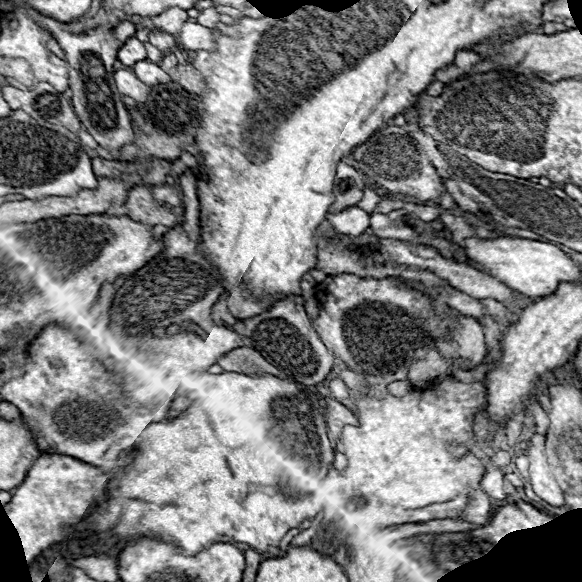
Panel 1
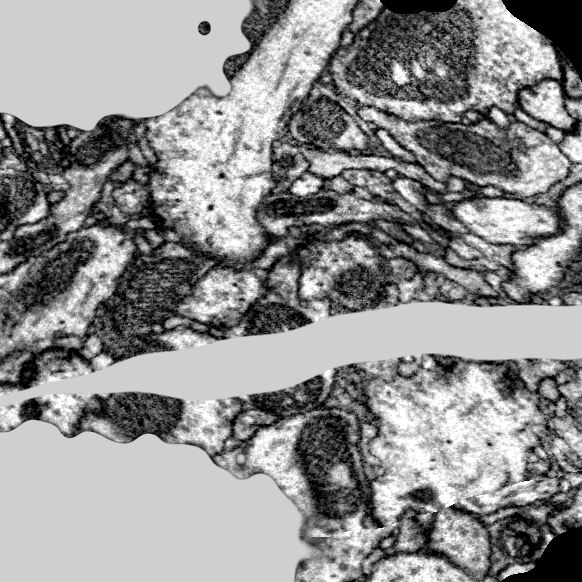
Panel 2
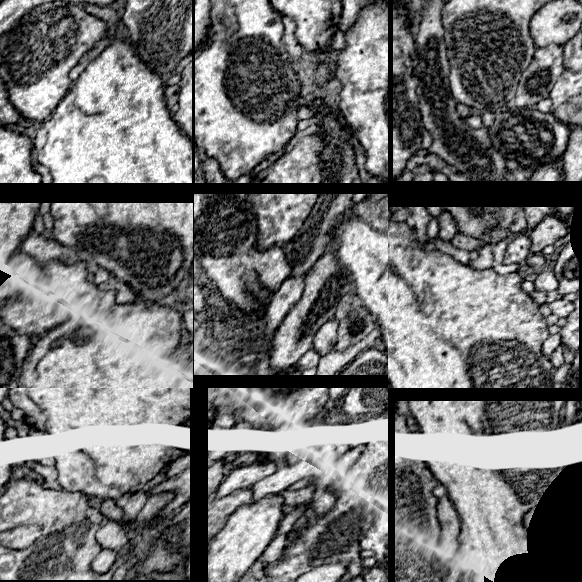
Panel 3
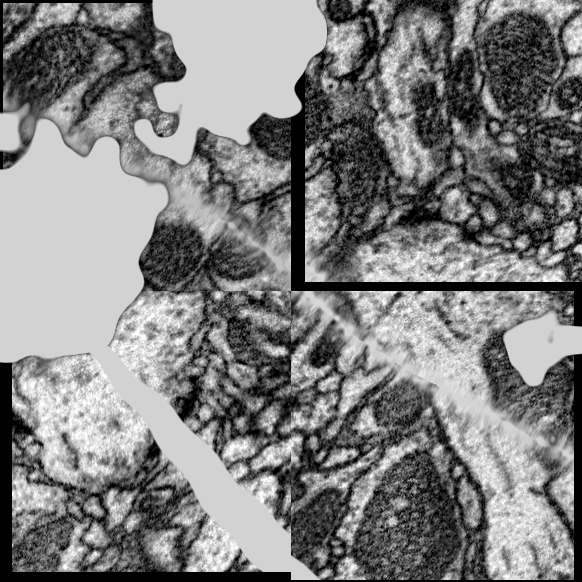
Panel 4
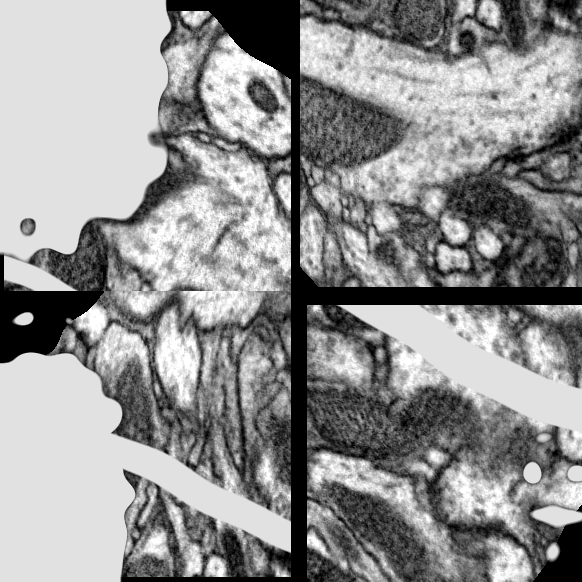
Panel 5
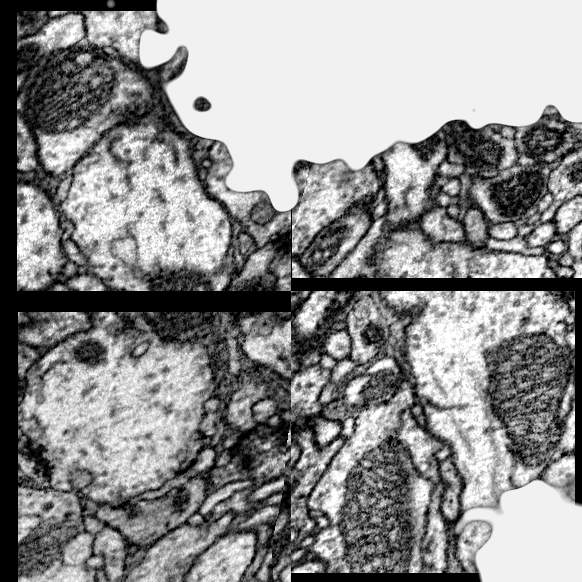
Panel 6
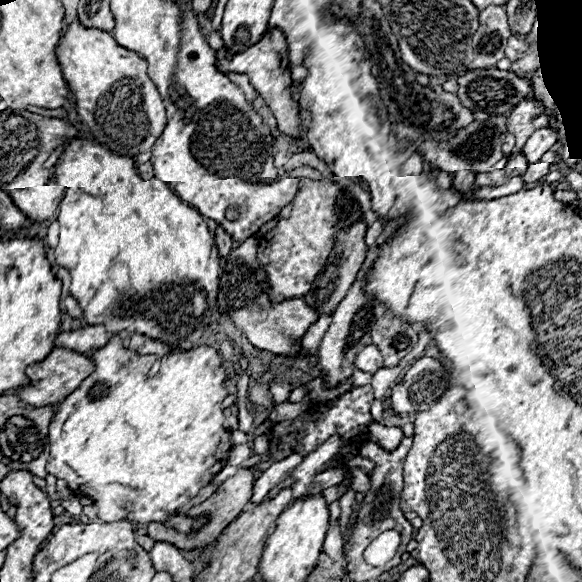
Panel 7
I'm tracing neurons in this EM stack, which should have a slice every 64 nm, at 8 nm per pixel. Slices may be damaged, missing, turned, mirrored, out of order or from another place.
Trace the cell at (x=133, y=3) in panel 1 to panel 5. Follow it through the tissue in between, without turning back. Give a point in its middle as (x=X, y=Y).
(x=379, y=280)

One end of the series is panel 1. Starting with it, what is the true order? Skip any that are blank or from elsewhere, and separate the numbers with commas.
1, 5, 2, 4, 3, 7, 6

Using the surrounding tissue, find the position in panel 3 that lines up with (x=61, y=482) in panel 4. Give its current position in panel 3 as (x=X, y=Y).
(x=78, y=491)

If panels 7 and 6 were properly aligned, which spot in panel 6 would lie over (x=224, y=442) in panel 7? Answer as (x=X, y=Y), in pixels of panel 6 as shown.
(x=193, y=445)

